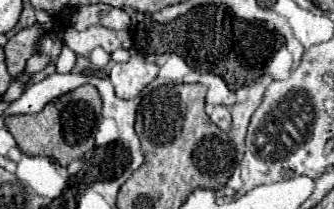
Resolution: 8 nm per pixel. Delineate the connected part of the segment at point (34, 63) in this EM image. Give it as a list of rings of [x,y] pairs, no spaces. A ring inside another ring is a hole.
[[[35,53],[35,55],[33,55],[29,61],[27,61],[27,67],[25,67],[25,71],[27,71],[27,73],[37,73],[37,71],[45,69],[49,63],[51,63],[51,59],[49,59],[47,55]]]

